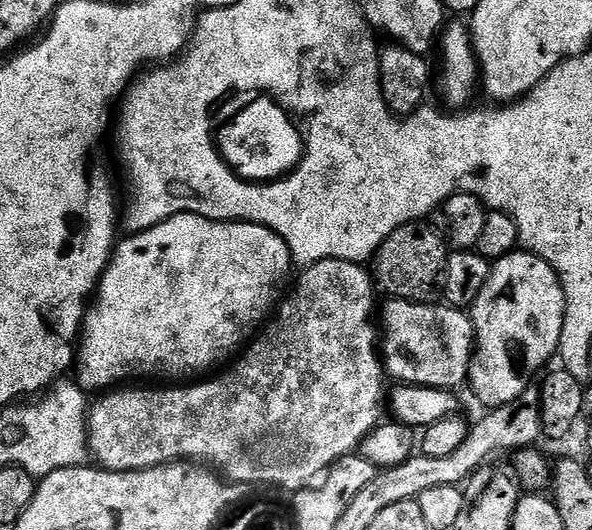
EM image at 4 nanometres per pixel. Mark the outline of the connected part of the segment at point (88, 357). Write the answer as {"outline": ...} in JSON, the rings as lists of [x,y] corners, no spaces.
{"outline":[[[176,213],[150,229],[126,235],[123,241],[121,238],[115,244],[110,264],[102,272],[102,279],[98,283],[92,297],[92,304],[87,308],[82,322],[80,344],[76,349],[77,384],[87,391],[93,391],[93,389],[106,391],[111,387],[118,387],[129,382],[126,381],[129,377],[171,377],[169,379],[171,382],[178,383],[183,379],[201,378],[217,370],[223,363],[229,362],[259,332],[260,326],[275,308],[276,298],[279,296],[278,288],[281,287],[282,280],[285,279],[289,269],[292,269],[292,262],[284,239],[280,239],[280,235],[276,235],[262,225],[255,225],[252,221],[213,221],[195,213]]]}

